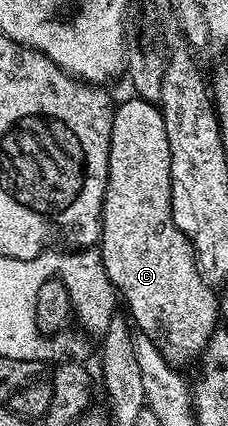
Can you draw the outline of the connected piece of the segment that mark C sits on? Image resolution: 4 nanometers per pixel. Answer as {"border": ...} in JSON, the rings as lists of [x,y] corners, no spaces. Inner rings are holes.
{"border":[[[130,97],[123,104],[114,108],[115,116],[113,117],[113,129],[111,130],[111,144],[109,145],[109,169],[107,170],[107,188],[105,189],[105,197],[103,198],[103,224],[101,225],[101,233],[99,234],[99,242],[97,250],[103,258],[105,273],[108,274],[109,281],[115,287],[116,292],[127,302],[127,307],[131,310],[131,315],[135,318],[134,326],[140,332],[148,335],[153,333],[153,325],[165,323],[165,319],[171,315],[173,319],[187,319],[189,315],[195,315],[195,305],[203,305],[203,290],[208,287],[203,280],[203,276],[199,274],[199,266],[195,263],[195,250],[192,249],[191,243],[185,237],[185,233],[181,233],[181,229],[177,229],[177,225],[173,221],[173,213],[171,212],[171,150],[169,149],[169,137],[165,133],[165,121],[163,120],[162,110],[156,104],[146,103],[138,97]]]}

